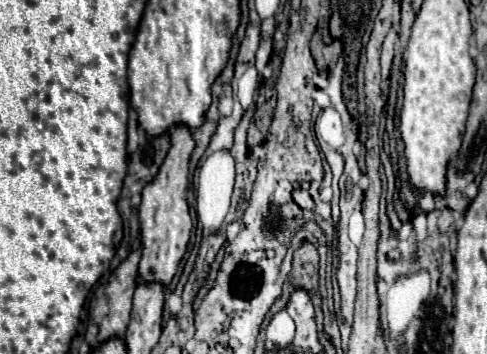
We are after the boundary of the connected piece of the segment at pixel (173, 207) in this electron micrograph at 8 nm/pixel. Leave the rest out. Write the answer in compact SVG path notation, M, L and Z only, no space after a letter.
M176 125L170 135L172 147L154 177L152 183L148 183L142 191L142 203L140 203L140 233L142 233L142 257L138 265L136 283L160 283L162 287L168 287L182 255L186 253L186 245L190 241L190 229L192 219L188 213L186 203L186 189L188 189L188 161L190 153L194 149L192 131L184 125Z

